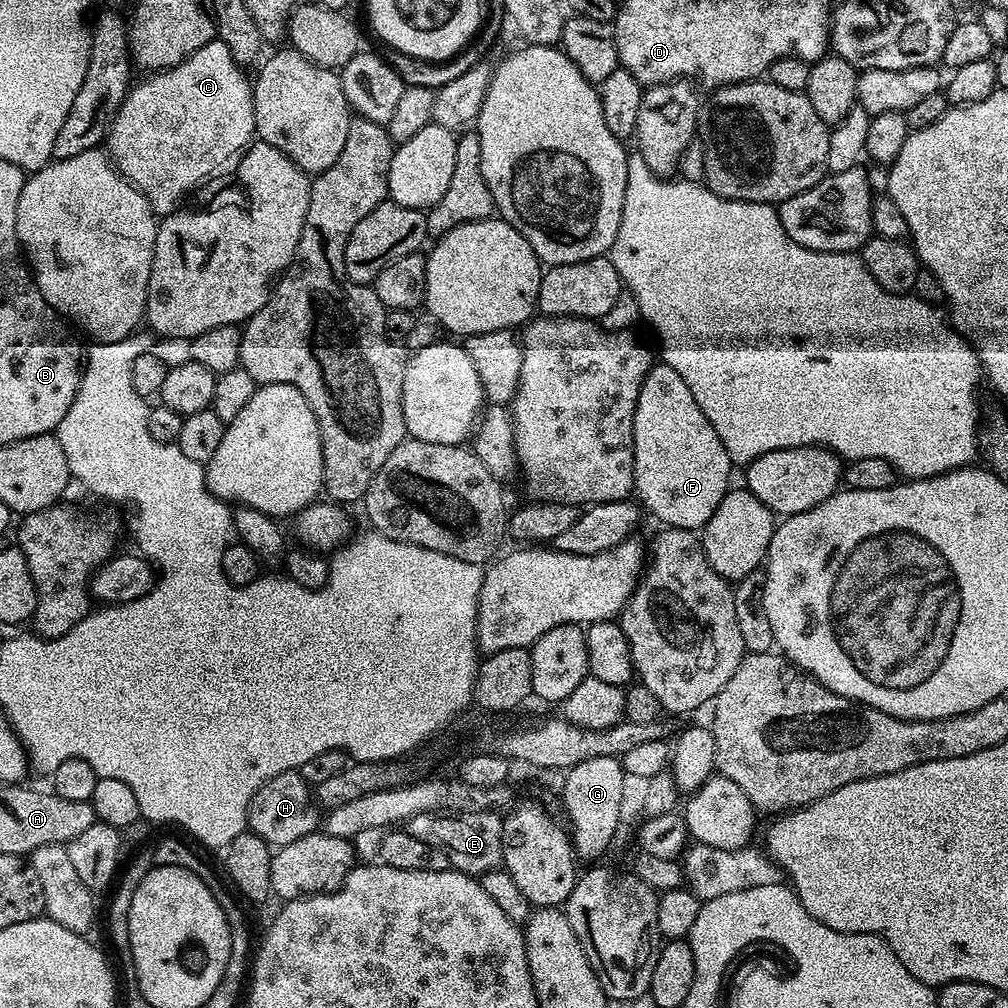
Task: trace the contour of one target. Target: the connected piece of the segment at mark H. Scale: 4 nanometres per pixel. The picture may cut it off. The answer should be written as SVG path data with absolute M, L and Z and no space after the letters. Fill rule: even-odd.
M296 770L269 776L267 782L256 791L248 807L247 827L255 836L276 848L298 842L298 838L306 838L317 831L321 824L322 812L314 799L313 785L308 784Z

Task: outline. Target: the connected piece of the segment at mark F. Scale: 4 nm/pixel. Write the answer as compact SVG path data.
M663 362L651 365L642 382L642 390L638 390L638 406L634 410L634 492L639 503L648 508L661 520L661 525L669 528L703 529L704 523L718 510L718 502L730 490L728 479L732 476L734 461L728 455L726 446L722 446L722 438L710 426L710 418L702 414L698 402L694 402L694 394L690 394L690 386L682 382L678 370Z

